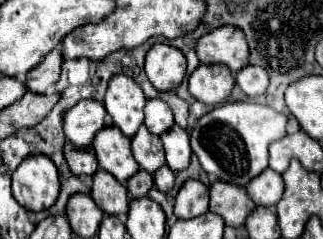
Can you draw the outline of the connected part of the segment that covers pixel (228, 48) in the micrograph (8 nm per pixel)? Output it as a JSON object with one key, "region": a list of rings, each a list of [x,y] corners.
{"region":[[[235,26],[215,28],[201,36],[195,52],[203,64],[225,64],[233,72],[239,72],[243,66],[247,66],[249,60],[245,34]]]}

